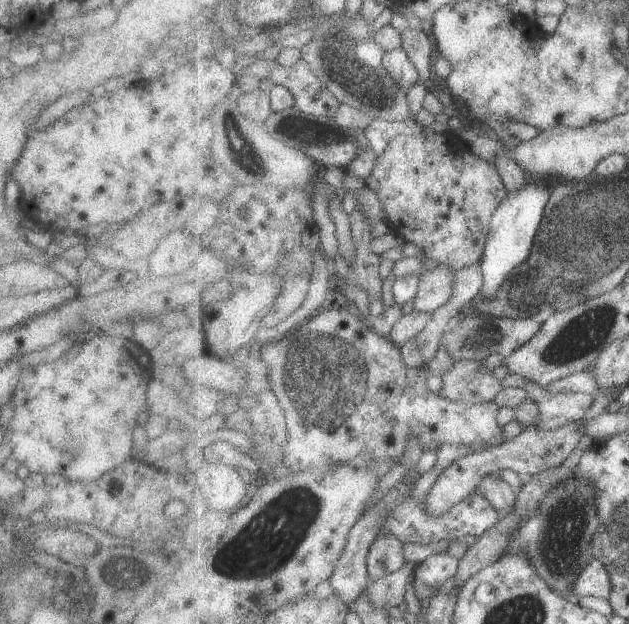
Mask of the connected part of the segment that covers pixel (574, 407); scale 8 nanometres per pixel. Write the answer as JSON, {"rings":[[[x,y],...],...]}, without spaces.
{"rings":[[[535,382],[525,384],[531,394],[541,404],[542,418],[538,427],[559,429],[586,419],[596,400],[595,394],[585,392],[560,392],[552,395],[545,387]]]}

